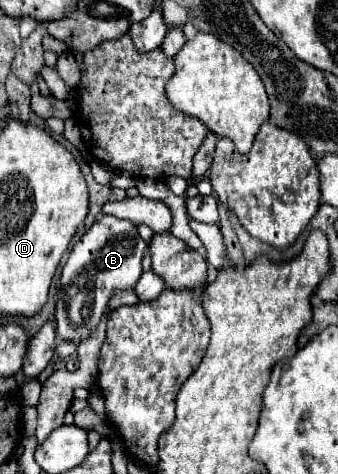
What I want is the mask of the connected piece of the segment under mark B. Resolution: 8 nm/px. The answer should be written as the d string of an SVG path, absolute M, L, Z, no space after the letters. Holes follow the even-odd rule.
M103 216L97 220L73 246L67 264L63 266L61 274L61 286L57 292L57 336L63 340L71 340L75 344L81 344L89 338L89 332L97 328L97 324L103 318L103 312L109 304L109 300L121 292L133 290L141 276L141 258L147 244L137 234L137 226L133 226L127 220ZM77 302L81 304L81 316L83 324L75 326L69 318L69 304Z

